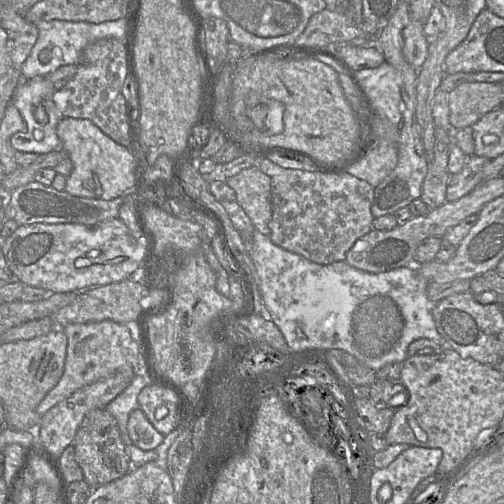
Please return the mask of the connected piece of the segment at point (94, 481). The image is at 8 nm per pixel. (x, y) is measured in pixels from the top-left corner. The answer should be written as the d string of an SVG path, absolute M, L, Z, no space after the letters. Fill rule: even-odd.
M105 408L92 410L83 418L72 443L75 460L82 469L84 481L92 488L119 479L132 469L117 421Z

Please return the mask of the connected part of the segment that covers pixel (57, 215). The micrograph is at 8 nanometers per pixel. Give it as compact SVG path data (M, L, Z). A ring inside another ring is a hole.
M32 181L9 193L4 210L6 218L16 221L19 226L35 223L96 225L102 221L117 218L119 209L125 200L126 196L112 200L78 197L65 190L58 191L51 186Z

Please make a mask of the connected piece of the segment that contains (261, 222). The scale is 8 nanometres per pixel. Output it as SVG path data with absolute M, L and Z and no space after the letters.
M257 166L242 170L226 183L235 191L236 197L254 227L270 236L269 222L272 218L271 179Z

